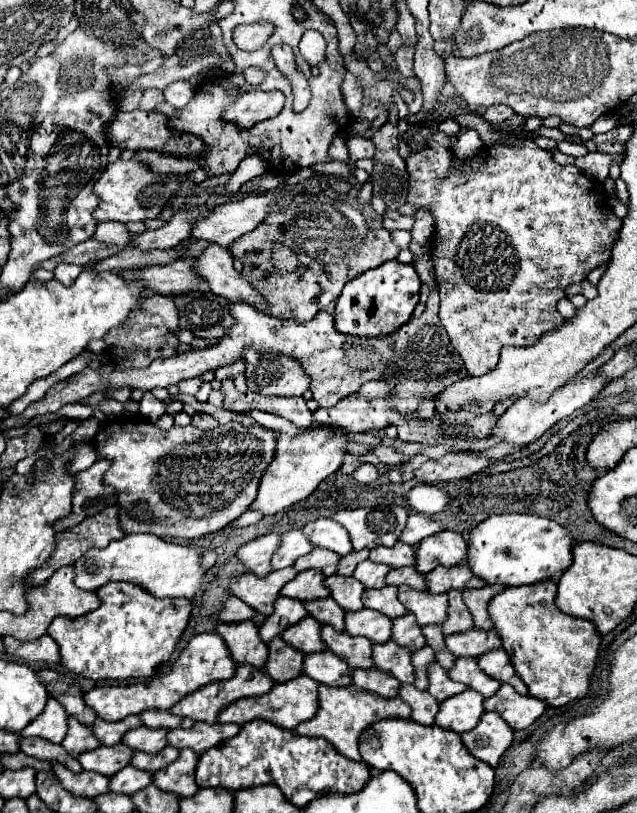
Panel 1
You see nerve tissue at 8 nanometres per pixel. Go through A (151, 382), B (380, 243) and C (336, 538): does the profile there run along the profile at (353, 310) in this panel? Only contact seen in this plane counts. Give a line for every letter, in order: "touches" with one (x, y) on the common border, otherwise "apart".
A: touches (353, 334)
B: touches (378, 266)
C: apart

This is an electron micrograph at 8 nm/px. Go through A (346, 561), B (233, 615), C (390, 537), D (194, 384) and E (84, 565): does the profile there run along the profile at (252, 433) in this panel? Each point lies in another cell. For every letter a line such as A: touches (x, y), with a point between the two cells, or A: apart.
A: apart
B: apart
C: apart
D: apart
E: touches (158, 536)

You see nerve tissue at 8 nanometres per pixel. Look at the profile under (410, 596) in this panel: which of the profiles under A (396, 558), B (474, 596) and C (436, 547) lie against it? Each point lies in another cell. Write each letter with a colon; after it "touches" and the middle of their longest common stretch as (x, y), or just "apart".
A: apart
B: apart
C: apart

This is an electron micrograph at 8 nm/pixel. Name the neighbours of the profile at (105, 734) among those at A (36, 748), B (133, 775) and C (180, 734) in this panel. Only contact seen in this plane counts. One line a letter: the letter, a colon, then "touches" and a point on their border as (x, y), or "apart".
A: apart
B: apart
C: apart

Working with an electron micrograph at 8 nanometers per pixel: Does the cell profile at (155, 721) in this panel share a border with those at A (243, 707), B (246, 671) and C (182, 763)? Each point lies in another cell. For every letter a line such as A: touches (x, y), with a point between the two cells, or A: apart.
A: apart
B: touches (175, 714)
C: apart

